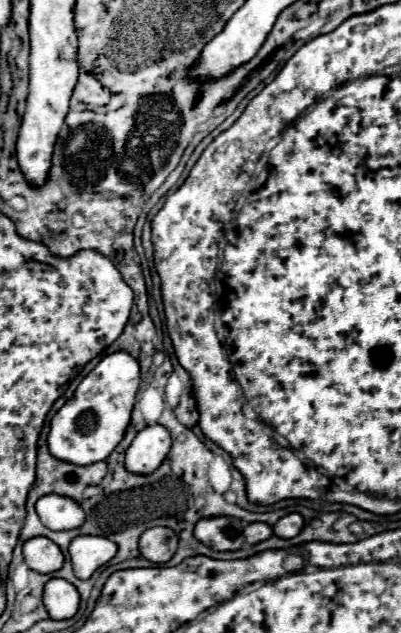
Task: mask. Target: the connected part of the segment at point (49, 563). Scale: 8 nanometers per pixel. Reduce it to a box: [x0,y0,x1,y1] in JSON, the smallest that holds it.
[22,536,64,574]

